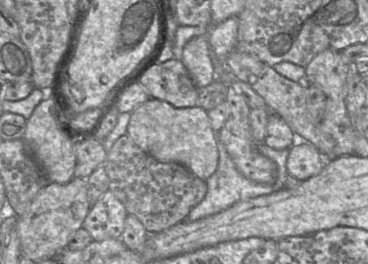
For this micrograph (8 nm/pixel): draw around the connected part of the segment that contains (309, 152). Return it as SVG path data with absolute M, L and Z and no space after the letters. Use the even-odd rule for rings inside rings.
M293 144L289 148L286 169L290 176L302 182L318 175L326 163L326 158L313 145Z

